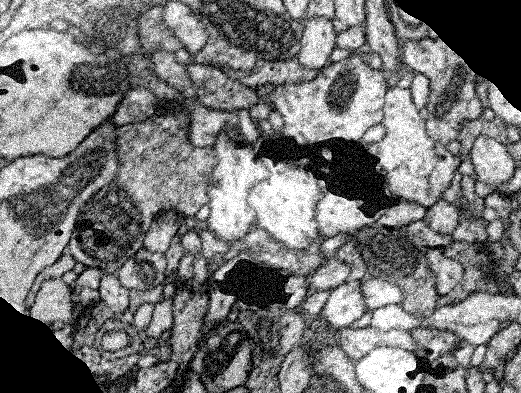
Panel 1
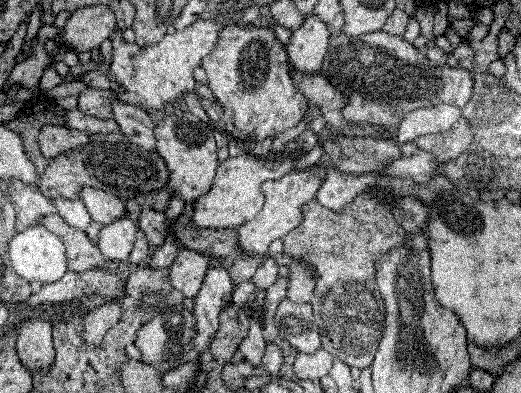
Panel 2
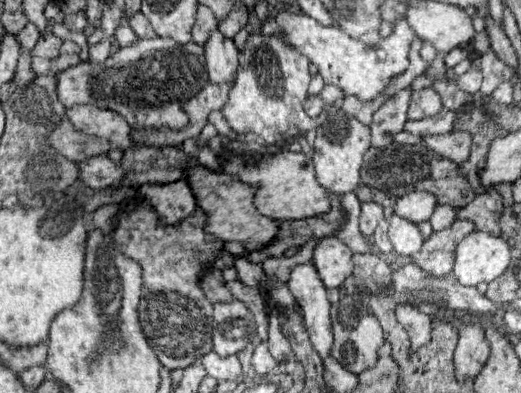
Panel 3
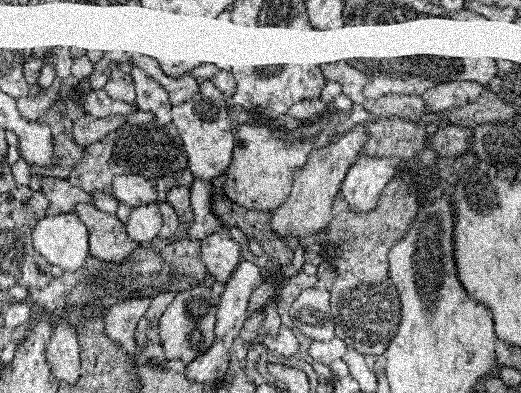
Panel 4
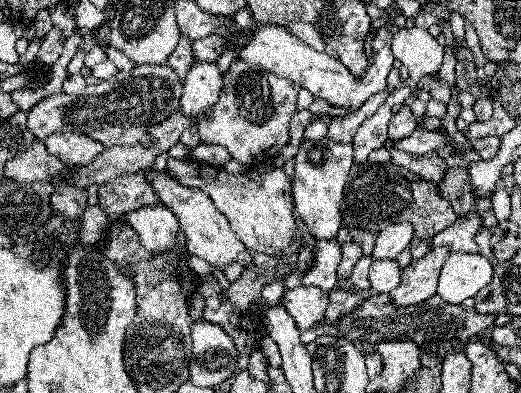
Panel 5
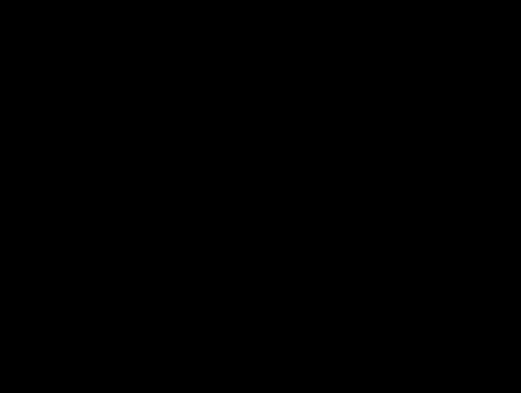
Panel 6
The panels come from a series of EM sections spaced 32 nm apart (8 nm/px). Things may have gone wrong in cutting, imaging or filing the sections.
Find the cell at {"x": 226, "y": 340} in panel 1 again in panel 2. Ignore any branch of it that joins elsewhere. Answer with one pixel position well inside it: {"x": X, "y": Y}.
{"x": 165, "y": 343}

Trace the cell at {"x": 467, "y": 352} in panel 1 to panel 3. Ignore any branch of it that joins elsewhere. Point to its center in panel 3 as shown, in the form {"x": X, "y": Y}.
{"x": 520, "y": 191}

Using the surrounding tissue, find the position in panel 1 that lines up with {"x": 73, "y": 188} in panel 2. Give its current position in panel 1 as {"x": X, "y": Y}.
{"x": 405, "y": 299}

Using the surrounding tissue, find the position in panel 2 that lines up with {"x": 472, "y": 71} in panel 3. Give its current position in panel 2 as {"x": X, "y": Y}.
{"x": 54, "y": 72}

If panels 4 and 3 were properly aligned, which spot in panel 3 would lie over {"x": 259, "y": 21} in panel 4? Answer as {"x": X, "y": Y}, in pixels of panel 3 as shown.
{"x": 282, "y": 79}

